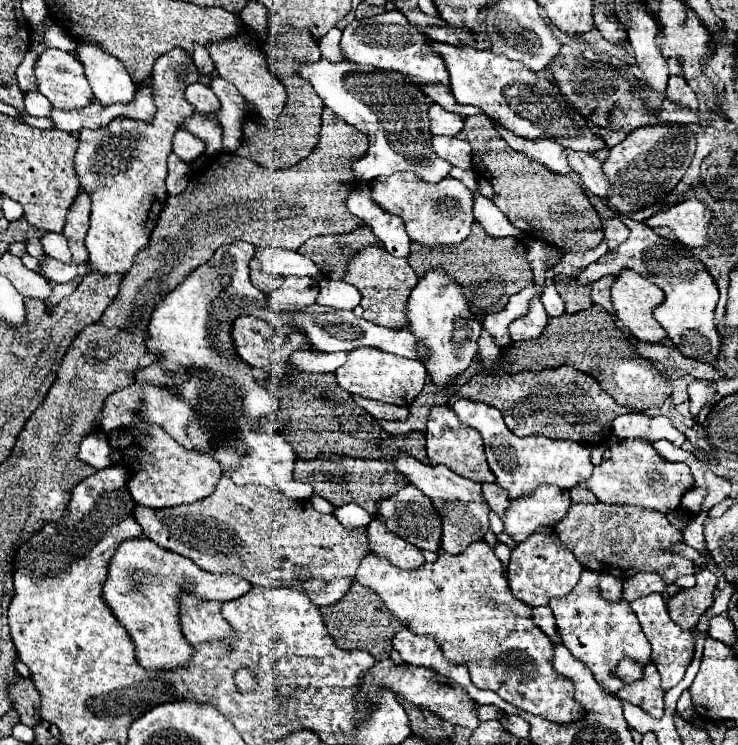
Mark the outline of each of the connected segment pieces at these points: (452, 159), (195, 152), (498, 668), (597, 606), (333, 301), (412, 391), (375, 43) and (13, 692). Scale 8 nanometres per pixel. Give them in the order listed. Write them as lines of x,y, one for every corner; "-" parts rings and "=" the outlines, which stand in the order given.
433,137
431,145
441,159
461,169
471,169
471,147
465,141
457,137
=
177,129
175,137
173,137
173,151
175,151
185,163
191,163
191,161
195,161
195,159
205,151
205,145
203,145
195,135
191,135
189,131
=
475,541
459,555
451,555
439,549
435,563
423,563
423,567
415,571
403,571
387,563
387,559
379,559
379,555
371,551
361,559
355,573
355,583
375,591
375,595
379,595
379,599
385,603
391,615
403,623
403,627
417,635
431,635
449,661
469,669
475,687
495,691
501,699
515,705
517,709
535,713
555,723
571,723
579,719
581,707
573,699
573,683
551,667
553,643
533,623
531,607
519,603
511,595
503,563
495,557
487,541
=
583,569
581,579
573,587
573,591
567,597
551,599
549,607
555,615
561,643
571,651
571,655
575,655
575,659
579,659
591,669
595,681
603,691
615,695
623,687
623,681
613,675
621,659
631,657
641,665
647,665
651,661
651,645
639,627
637,615
631,613
631,603
623,597
615,603
605,599
599,591
597,571
=
333,279
319,281
319,295
317,295
319,305
340,310
353,310
360,304
360,300
358,289
345,281
333,281
=
353,349
349,353
347,363
335,371
341,389
345,389
347,393
403,407
409,407
413,399
421,393
425,383
425,373
427,371
421,361
397,357
379,349
=
385,11
367,19
355,19
351,21
341,37
339,49
343,51
345,59
357,65
371,65
377,69
393,69
399,71
403,75
415,77
417,81
425,81
425,83
435,83
441,81
445,85
449,85
447,81
447,69
443,65
443,59
439,59
439,55
431,53
425,47
427,37
415,27
411,25
401,11
=
17,675
15,683
11,683
11,687
9,687
9,695
11,695
11,701
13,701
13,709
19,713
21,723
35,727
37,721
41,721
39,693
37,693
35,685
29,679

